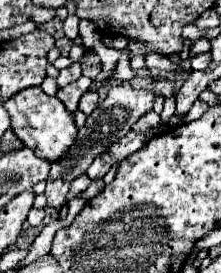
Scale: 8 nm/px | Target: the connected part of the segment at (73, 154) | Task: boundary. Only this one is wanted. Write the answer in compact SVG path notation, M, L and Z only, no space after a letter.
M154 80L148 88L144 90L136 90L132 86L114 86L108 96L104 98L104 102L98 106L98 110L94 110L88 118L86 118L86 126L82 128L82 134L78 134L78 140L66 150L66 154L60 160L50 162L50 172L46 178L46 200L50 208L60 208L66 200L66 194L70 190L70 184L74 178L78 178L80 174L86 174L86 170L90 168L90 164L94 162L96 156L104 154L114 142L118 142L122 136L126 136L132 128L132 124L152 108L152 100L154 94L162 94L164 98L174 96L174 86L170 80Z

